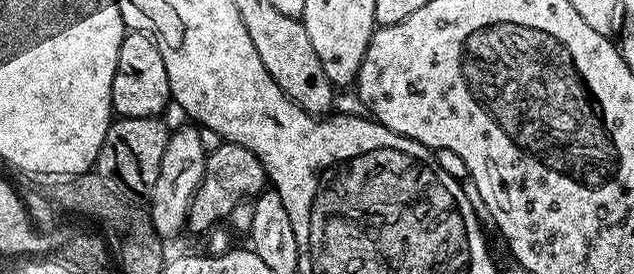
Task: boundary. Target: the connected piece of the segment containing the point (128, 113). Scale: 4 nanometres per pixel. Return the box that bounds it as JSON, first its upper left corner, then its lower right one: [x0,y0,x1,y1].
[112,30,171,118]

